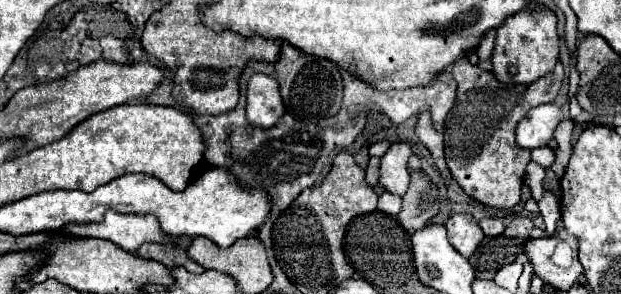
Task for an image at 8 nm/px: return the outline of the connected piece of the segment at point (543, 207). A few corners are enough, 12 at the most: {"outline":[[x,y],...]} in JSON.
{"outline":[[551,190],[543,192],[539,210],[545,230],[533,229],[528,239],[552,235],[561,218],[559,200]]}

